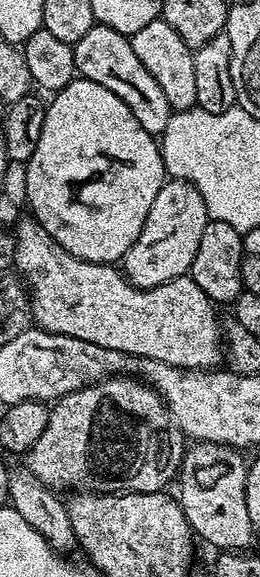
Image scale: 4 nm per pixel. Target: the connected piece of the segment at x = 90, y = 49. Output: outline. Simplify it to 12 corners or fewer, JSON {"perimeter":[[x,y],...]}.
{"perimeter":[[94,23],[73,45],[80,79],[107,86],[160,137],[171,109],[128,36]]}

